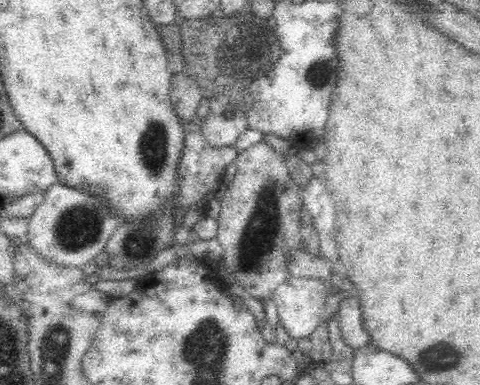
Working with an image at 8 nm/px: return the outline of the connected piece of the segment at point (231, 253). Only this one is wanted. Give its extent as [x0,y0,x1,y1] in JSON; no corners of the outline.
[216,140,302,301]

